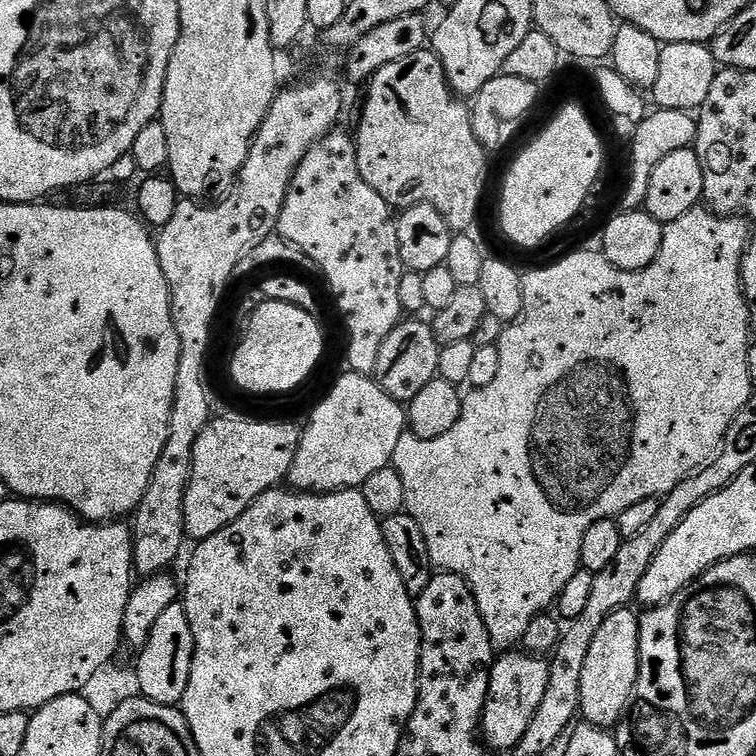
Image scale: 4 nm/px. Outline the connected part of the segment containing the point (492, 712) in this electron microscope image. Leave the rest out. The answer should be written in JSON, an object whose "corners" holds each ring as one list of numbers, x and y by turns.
{"corners":[[508,650,501,656,504,657,497,659,488,673,488,692,484,695,480,718,483,743,496,752,515,749,522,734,526,734,526,726,530,726,534,714,538,714,542,698,546,698,546,686,550,686,547,659,520,650]]}

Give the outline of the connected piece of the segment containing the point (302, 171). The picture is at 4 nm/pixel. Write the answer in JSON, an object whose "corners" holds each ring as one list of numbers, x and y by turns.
{"corners":[[340,131,327,132,297,166,282,206,278,234,298,246,317,269,320,267,348,327,347,367,363,376,372,376,386,334,402,319,398,285,406,269,402,250,398,250,397,217,382,194,362,178,355,139]]}

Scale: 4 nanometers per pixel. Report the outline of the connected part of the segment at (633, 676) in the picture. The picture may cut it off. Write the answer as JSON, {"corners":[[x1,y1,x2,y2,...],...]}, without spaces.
{"corners":[[619,608,608,615,606,622,602,622,590,646,590,654,586,654,580,687,580,712,583,719,599,728,611,729,619,725,634,699,639,669,640,622,637,613,632,613,628,608]]}

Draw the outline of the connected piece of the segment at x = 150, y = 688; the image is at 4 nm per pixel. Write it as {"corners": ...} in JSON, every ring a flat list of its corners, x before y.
{"corners":[[183,603,172,604,159,615,158,622,150,630,149,640,138,652,138,658,140,661,135,662,134,669,140,683,140,696,156,704,179,705,190,682,194,658,194,630,190,630,190,618]]}

